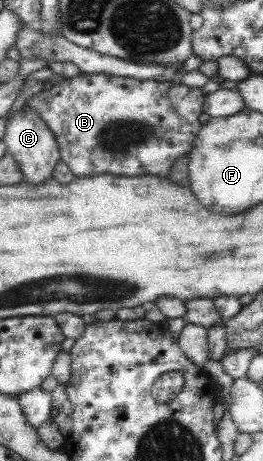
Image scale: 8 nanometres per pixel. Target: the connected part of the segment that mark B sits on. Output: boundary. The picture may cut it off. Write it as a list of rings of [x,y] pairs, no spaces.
[[[87,74],[55,84],[49,91],[40,91],[25,103],[23,110],[33,110],[49,127],[59,147],[61,160],[76,178],[101,174],[141,176],[151,174],[165,178],[173,163],[191,152],[191,140],[202,127],[198,116],[203,114],[204,97],[199,88],[189,89],[179,81],[156,82],[117,77],[108,74]]]

